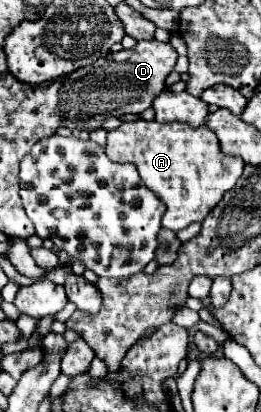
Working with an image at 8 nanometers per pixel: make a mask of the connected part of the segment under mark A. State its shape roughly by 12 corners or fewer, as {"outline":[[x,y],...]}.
{"outline":[[144,119],[108,131],[166,205],[162,227],[202,221],[242,159],[206,125]]}

